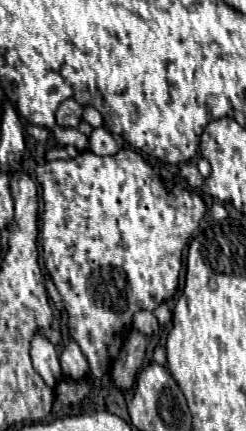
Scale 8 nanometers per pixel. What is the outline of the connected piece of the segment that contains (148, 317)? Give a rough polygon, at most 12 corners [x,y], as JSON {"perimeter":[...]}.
{"perimeter":[[137,311],[133,327],[146,336],[158,329],[152,312]]}

